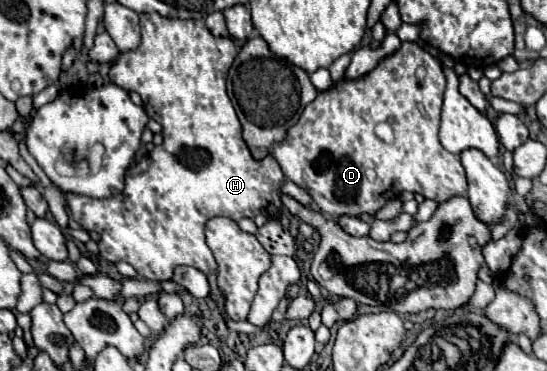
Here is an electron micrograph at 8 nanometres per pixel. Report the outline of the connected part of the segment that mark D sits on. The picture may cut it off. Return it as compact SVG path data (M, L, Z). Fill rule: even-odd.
M403 42L401 48L393 54L389 54L387 58L383 58L377 68L373 68L371 72L367 72L365 76L357 78L357 80L339 80L335 82L329 90L325 92L319 92L319 96L307 104L307 108L303 110L303 114L299 116L299 122L295 126L289 128L287 132L287 138L285 142L281 144L275 144L271 148L271 156L279 162L283 174L293 180L295 184L303 186L311 198L315 200L315 204L321 208L321 212L333 216L333 218L339 218L341 214L349 214L349 216L359 216L363 212L377 212L379 208L383 208L383 204L391 198L397 198L401 192L415 192L415 194L421 194L423 198L429 198L429 200L435 200L435 202L445 202L449 200L451 196L459 196L459 194L465 194L467 190L467 180L465 180L465 170L461 166L461 160L459 156L447 152L441 142L439 142L439 114L441 114L441 104L443 104L443 92L445 92L445 74L443 74L443 66L437 58L433 58L425 48L421 48L417 42ZM381 122L389 122L389 126L393 128L393 142L391 144L385 144L377 134L375 134L375 126L381 124Z

